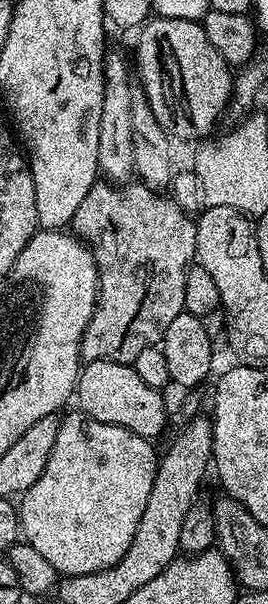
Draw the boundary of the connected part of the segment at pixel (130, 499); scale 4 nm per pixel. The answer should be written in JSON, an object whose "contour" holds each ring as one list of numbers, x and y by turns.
{"contour":[[78,409,72,411,72,415,64,414,60,418,57,442,53,444,53,453,49,453,49,461,45,461,45,473,41,473,41,477,37,477,37,481,33,481,33,485,23,492,17,503,22,538,30,547,37,549,37,553,41,553,41,557,45,557,45,561,49,561,49,565,53,565,56,573,63,577,97,573,101,569,109,569,113,565,117,565,117,561,121,561,121,557,125,557,125,549,129,549,129,545,133,541,133,533,137,533,141,513,145,513,145,505,149,502,149,492,153,490,153,477,157,477,160,460,157,451,155,455,156,444,152,440,141,437,137,433,129,433,129,429,121,429,117,425,105,425]]}

